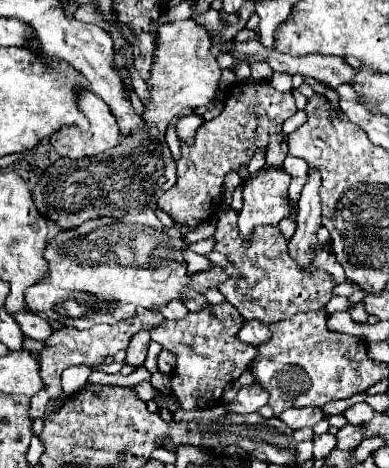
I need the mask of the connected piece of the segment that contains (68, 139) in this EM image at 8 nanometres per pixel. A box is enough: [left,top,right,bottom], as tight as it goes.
[50,87,120,159]

